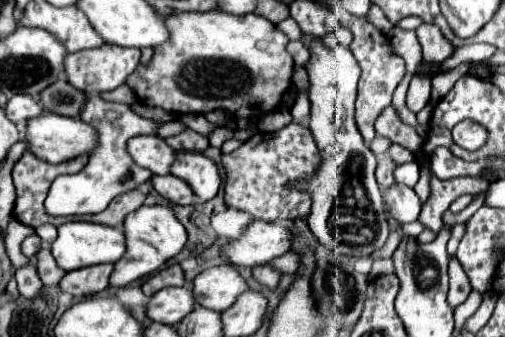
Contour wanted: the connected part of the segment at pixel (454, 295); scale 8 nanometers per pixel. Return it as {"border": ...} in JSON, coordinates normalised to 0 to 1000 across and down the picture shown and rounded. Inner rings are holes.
{"border":[[[891,760],[891,777],[887,777],[887,819],[891,819],[891,872],[887,872],[887,890],[891,890],[891,908],[907,908],[923,890],[927,866],[931,866],[931,837],[927,837],[927,819],[919,813],[911,777],[903,772],[903,760]]]}

